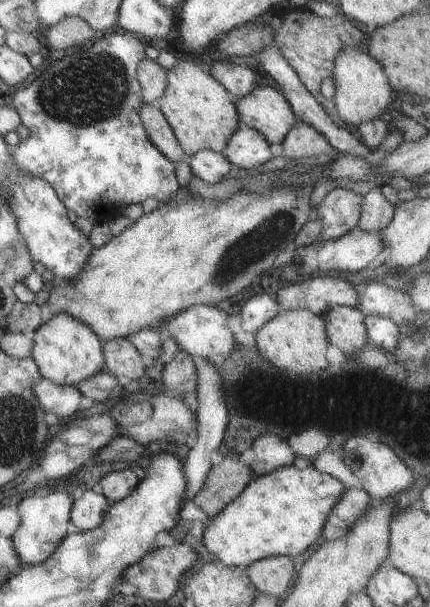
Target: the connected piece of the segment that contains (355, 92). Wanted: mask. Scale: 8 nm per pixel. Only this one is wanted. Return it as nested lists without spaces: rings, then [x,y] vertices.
[[[345,47],[334,57],[332,69],[334,113],[347,129],[353,130],[367,151],[371,152],[387,135],[387,127],[378,119],[381,112],[395,97],[387,76],[371,56],[362,53],[359,47]]]

